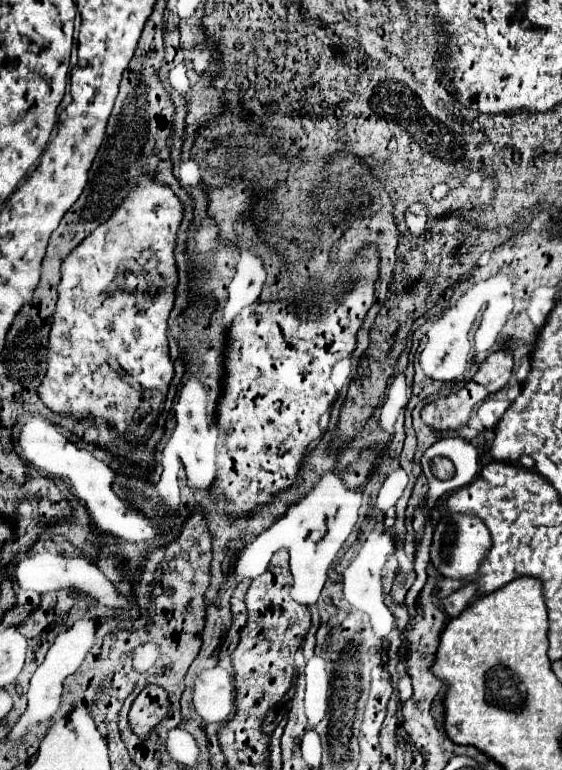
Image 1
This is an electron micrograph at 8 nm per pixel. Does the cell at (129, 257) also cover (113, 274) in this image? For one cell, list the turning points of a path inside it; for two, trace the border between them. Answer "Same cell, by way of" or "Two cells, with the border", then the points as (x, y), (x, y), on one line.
Same cell, by way of (113, 265)

